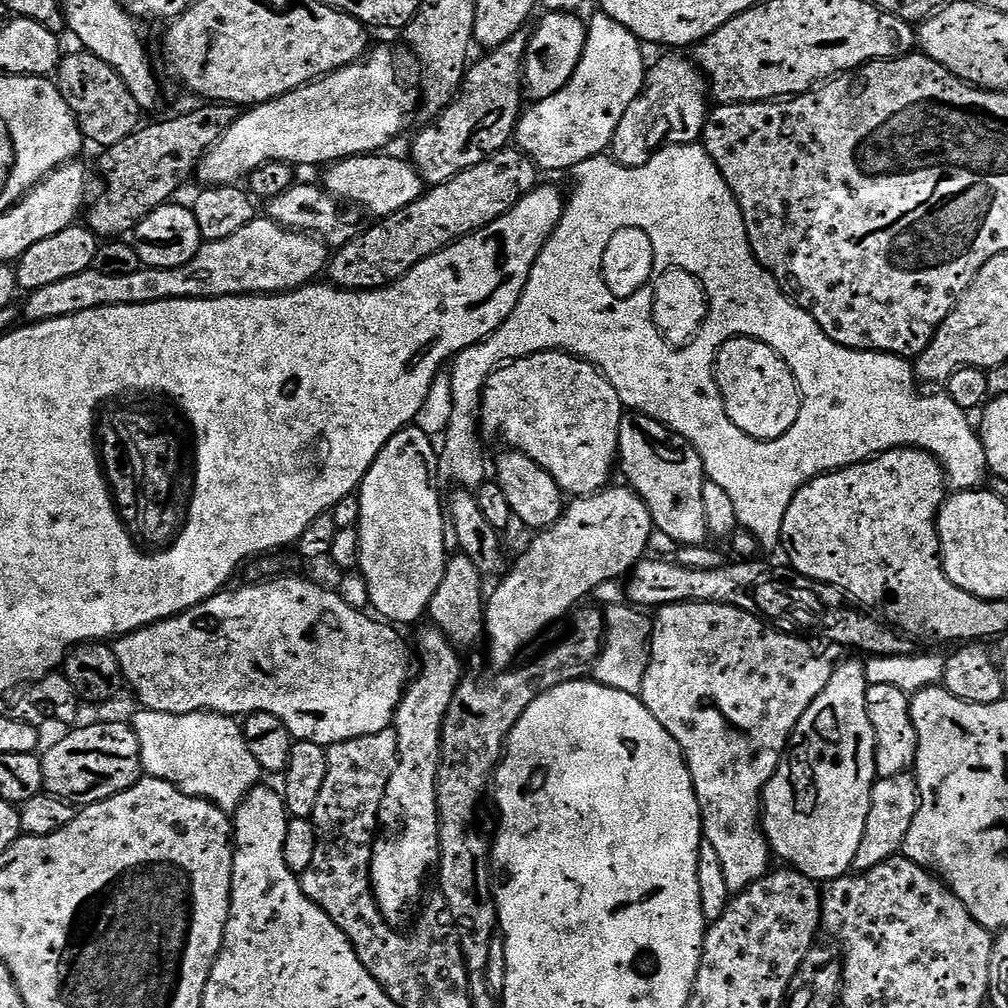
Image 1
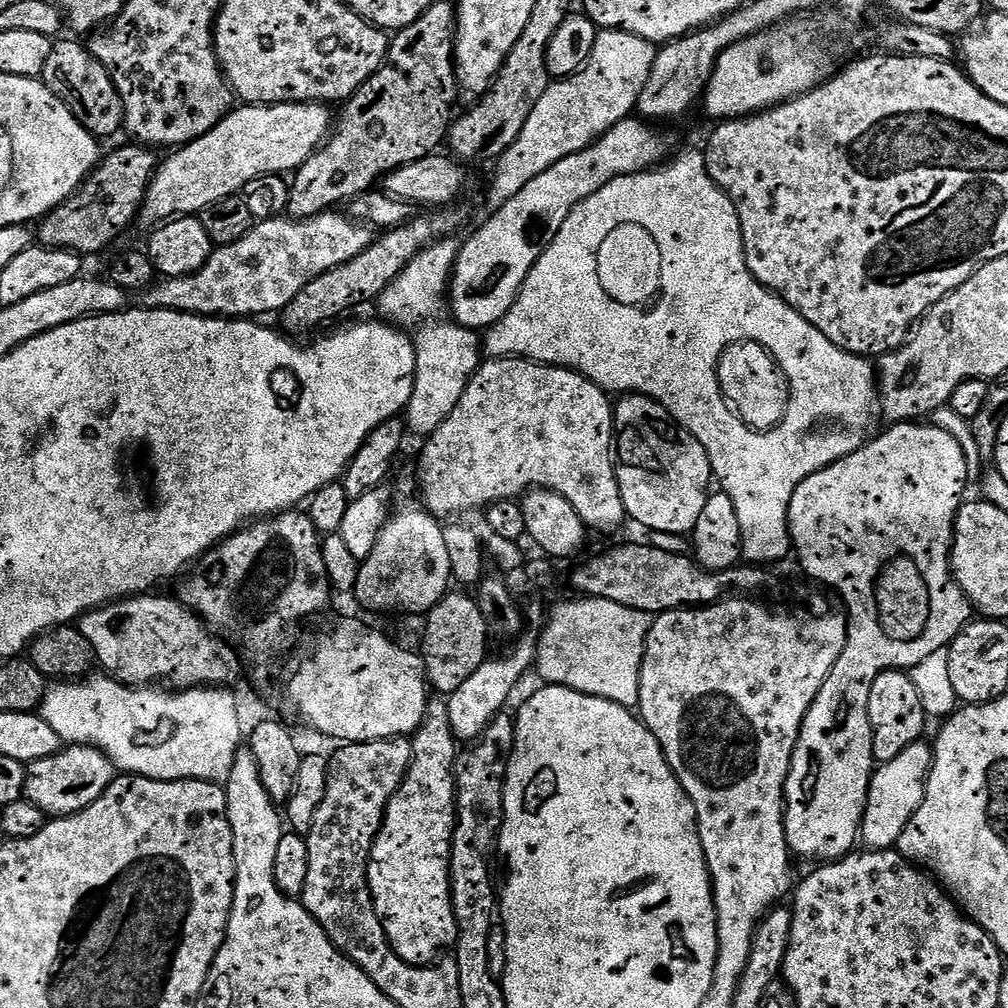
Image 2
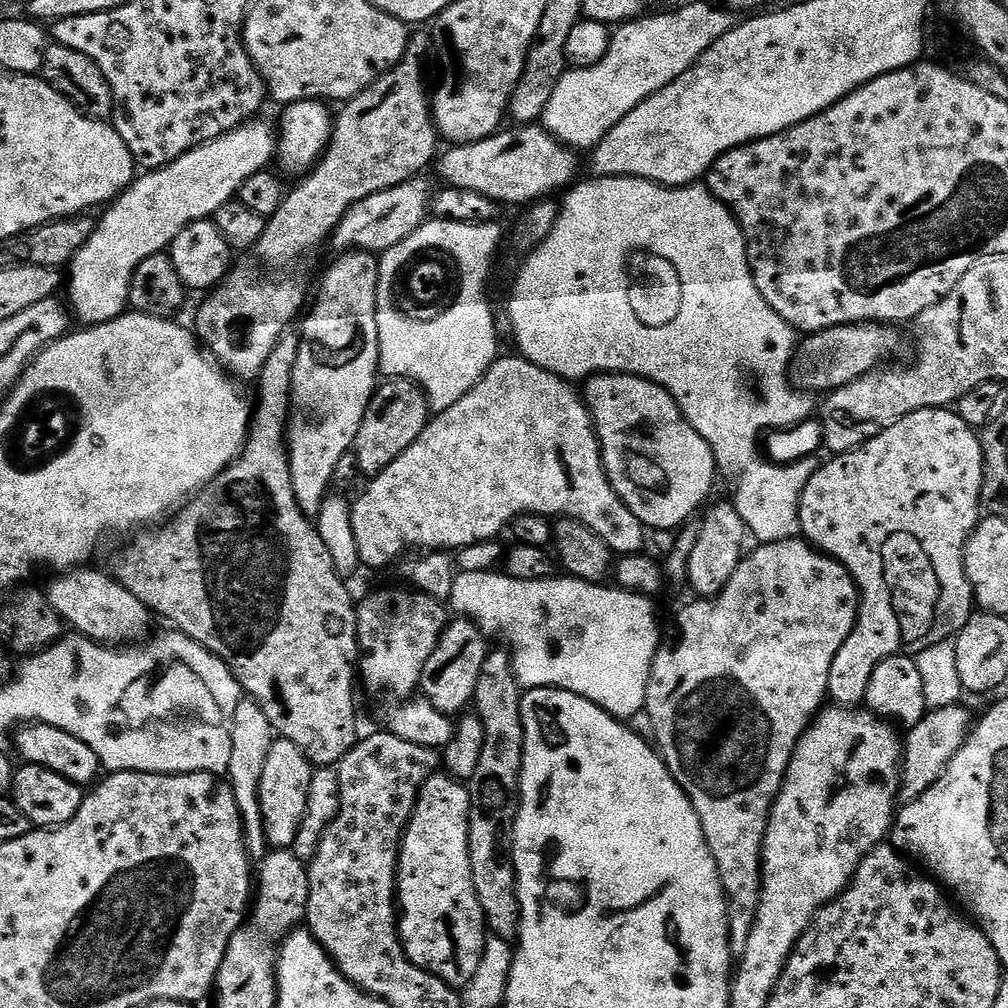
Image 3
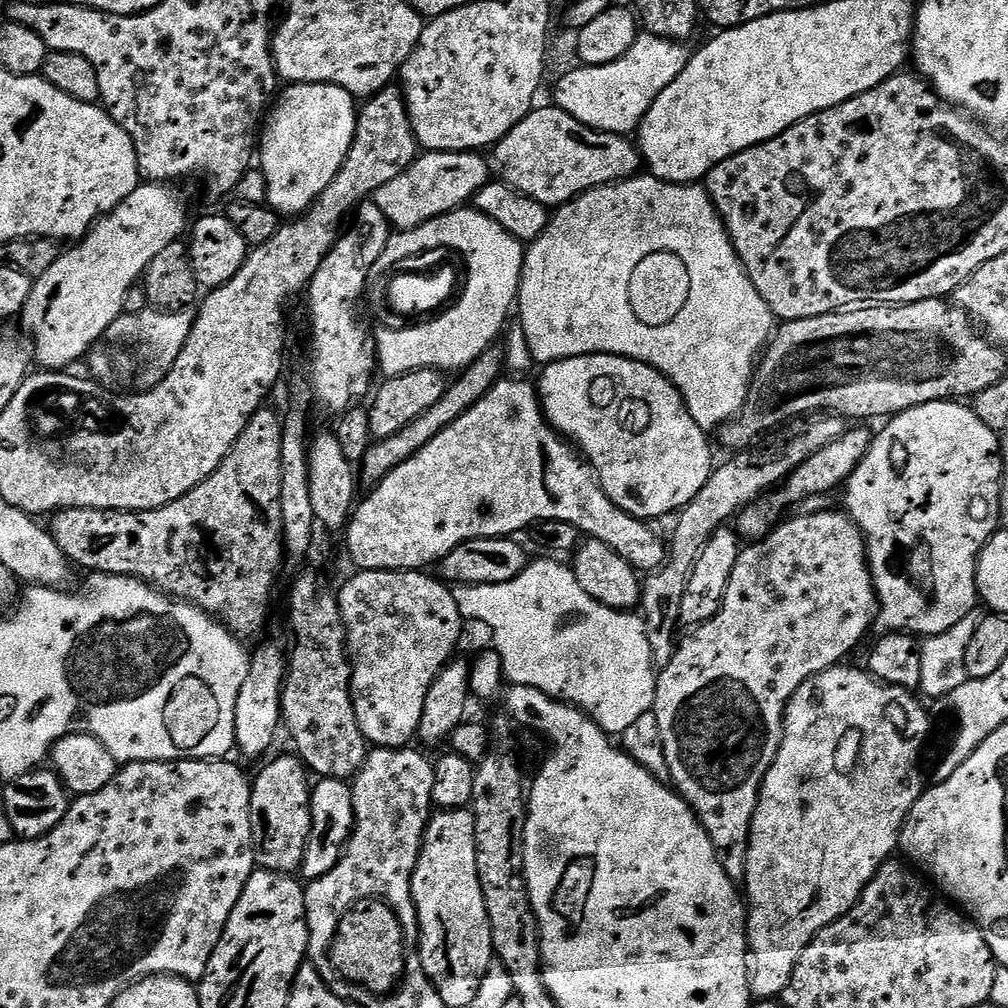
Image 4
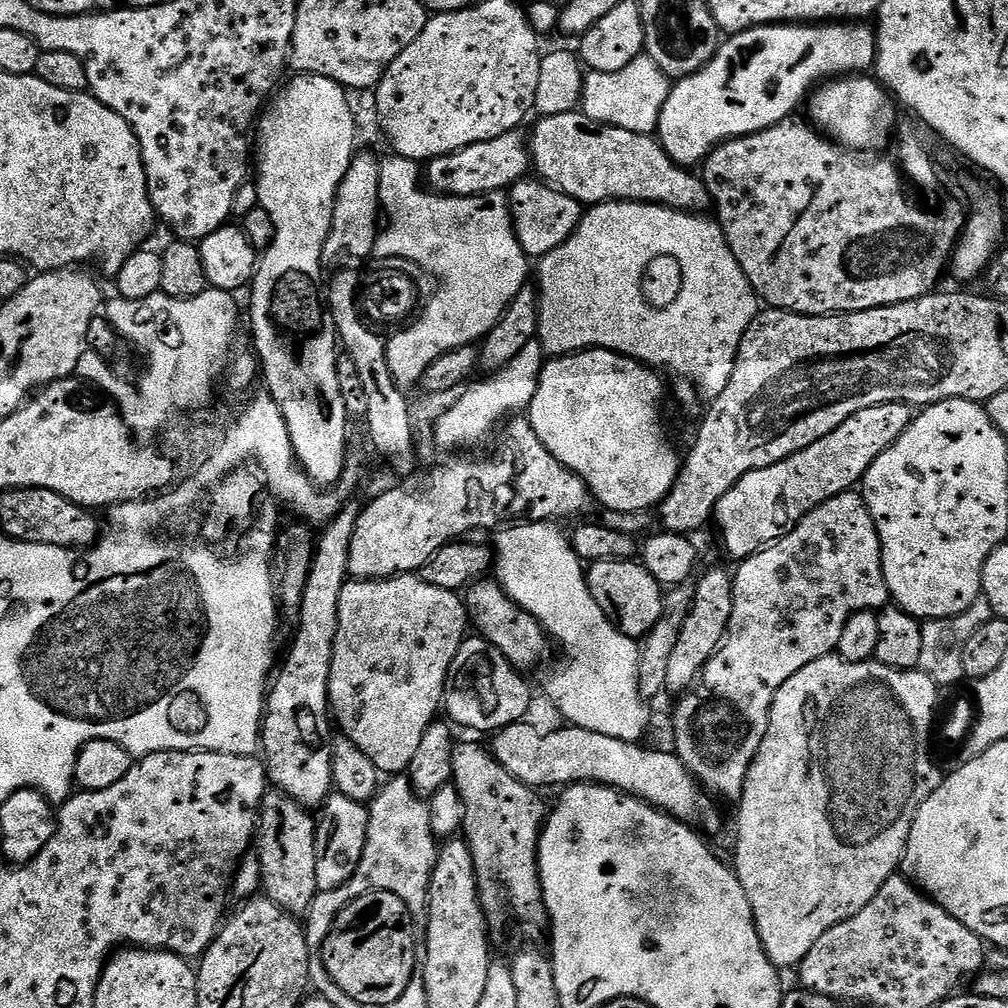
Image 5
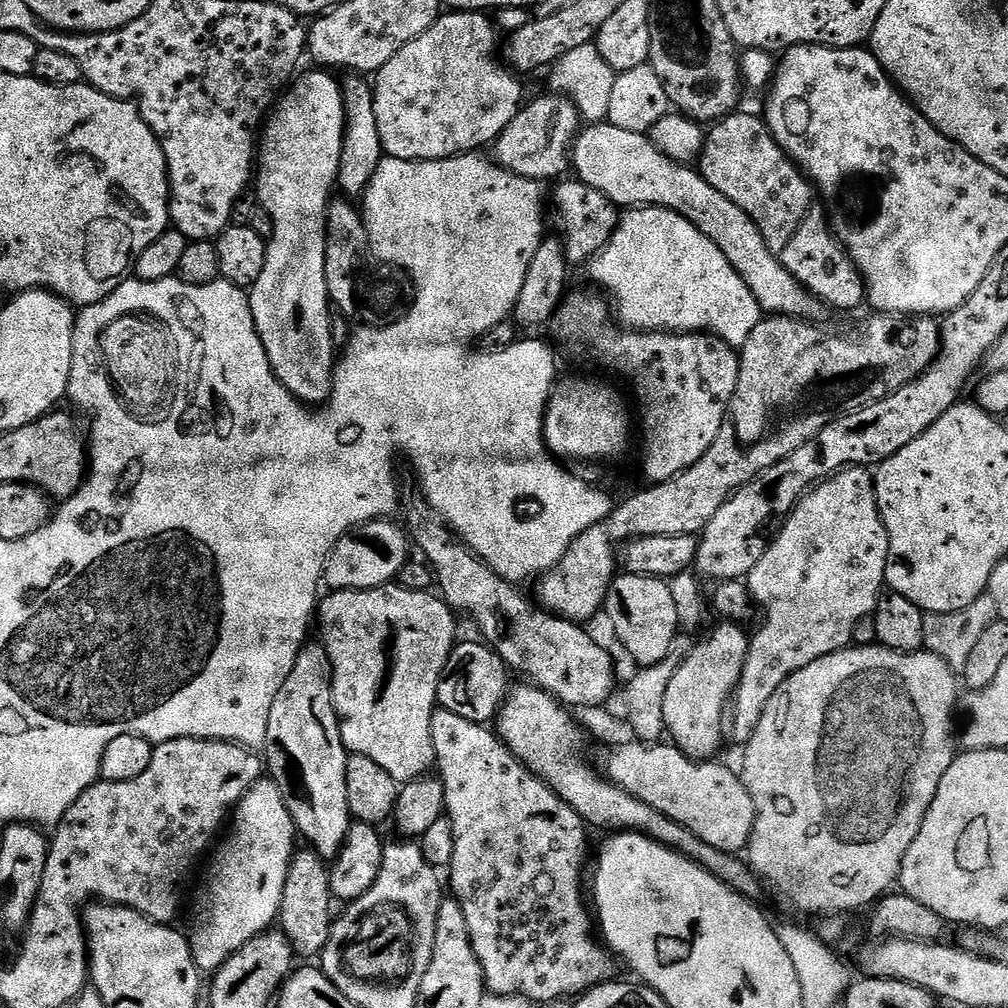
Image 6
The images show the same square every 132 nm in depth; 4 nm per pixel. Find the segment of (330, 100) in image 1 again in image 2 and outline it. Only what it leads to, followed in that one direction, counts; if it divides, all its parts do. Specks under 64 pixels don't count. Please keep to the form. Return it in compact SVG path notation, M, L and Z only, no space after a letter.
M320 102L307 104L265 104L263 106L240 106L228 113L202 138L191 140L159 161L152 173L152 181L144 194L142 216L155 222L167 222L178 216L198 214L206 206L227 196L243 193L246 182L262 174L292 174L315 154L317 148L328 139L334 124L334 116Z

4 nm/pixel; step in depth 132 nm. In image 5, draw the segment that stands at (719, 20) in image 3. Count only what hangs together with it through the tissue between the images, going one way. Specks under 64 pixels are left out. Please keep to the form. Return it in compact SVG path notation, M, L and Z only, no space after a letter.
M641 54L630 62L630 66L622 66L622 70L599 73L600 80L600 112L601 124L616 124L622 130L634 130L643 136L655 133L660 126L662 108L670 91L670 77L660 69L647 54Z

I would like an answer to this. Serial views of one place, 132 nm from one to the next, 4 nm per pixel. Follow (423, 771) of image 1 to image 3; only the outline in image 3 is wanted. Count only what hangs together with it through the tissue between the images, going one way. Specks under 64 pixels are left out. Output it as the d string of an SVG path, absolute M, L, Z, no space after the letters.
M434 774L422 786L422 790L416 799L416 805L412 811L412 817L408 823L408 829L404 831L404 839L400 842L400 860L396 863L396 898L398 901L398 927L400 930L400 944L404 952L408 955L408 960L414 962L422 970L442 978L442 982L449 984L451 988L463 990L474 978L474 973L478 970L478 962L482 962L482 950L486 939L486 925L482 906L478 902L478 894L474 890L474 878L470 874L470 806L472 799L467 787L461 781L455 780L453 776L447 774Z

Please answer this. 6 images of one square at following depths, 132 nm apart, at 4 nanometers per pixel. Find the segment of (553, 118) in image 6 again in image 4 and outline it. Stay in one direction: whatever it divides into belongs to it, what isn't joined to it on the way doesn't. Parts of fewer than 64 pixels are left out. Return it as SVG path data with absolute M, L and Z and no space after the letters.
M479 151L424 152L394 182L386 182L376 191L374 202L378 210L396 230L411 230L427 220L465 207L490 179L490 164Z

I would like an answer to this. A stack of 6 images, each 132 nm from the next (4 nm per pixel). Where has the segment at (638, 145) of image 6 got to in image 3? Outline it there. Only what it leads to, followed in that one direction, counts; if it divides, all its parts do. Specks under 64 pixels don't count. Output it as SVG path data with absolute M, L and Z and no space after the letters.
M539 123L511 127L473 144L449 147L444 161L443 156L439 161L443 183L450 188L474 190L474 194L482 194L500 206L531 206L545 198L552 198L555 192L563 193L577 179L577 153L550 135L547 128Z

